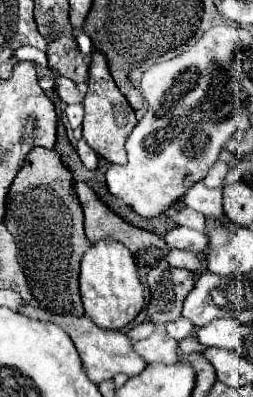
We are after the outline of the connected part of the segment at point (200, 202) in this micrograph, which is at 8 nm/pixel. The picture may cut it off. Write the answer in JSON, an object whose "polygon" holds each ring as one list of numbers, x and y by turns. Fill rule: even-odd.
{"polygon":[[197,182,187,190,187,194,183,196,183,202,207,218,215,218,215,220,223,218,223,200,221,200,219,188,211,190,203,182]]}

